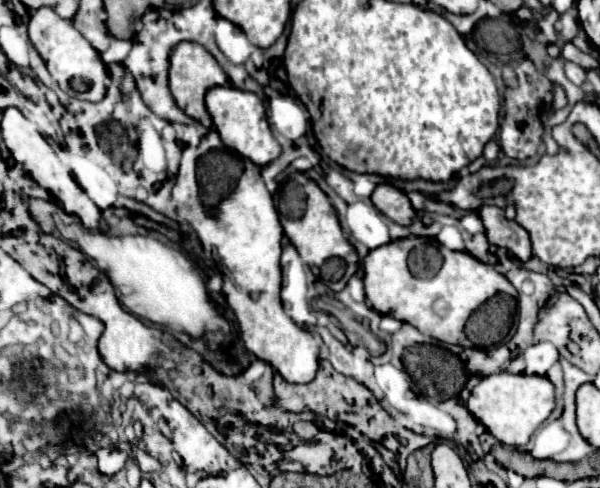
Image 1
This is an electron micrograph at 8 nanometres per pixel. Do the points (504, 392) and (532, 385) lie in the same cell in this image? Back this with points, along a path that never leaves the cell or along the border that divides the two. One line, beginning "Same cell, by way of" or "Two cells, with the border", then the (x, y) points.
Same cell, by way of (517, 382)

